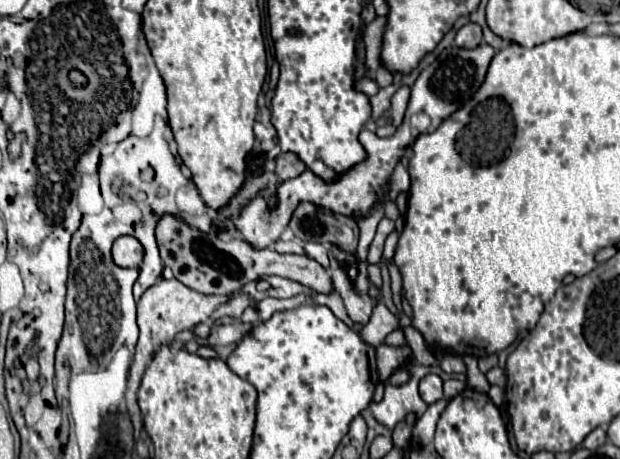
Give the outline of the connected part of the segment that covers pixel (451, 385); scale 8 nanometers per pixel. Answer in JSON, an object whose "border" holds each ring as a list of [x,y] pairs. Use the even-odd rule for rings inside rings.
{"border":[[[451,379],[445,381],[443,383],[444,398],[449,401],[455,396],[457,396],[457,394],[463,392],[465,388],[466,388],[466,383],[460,380]]]}

